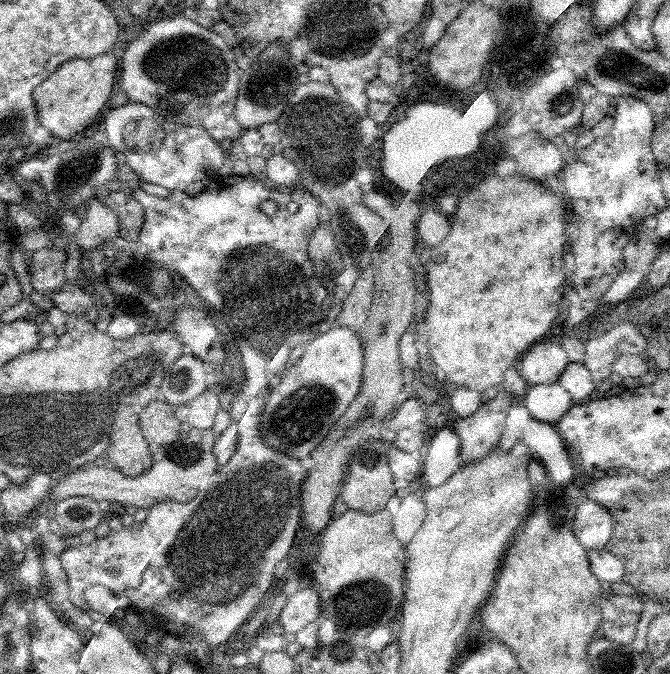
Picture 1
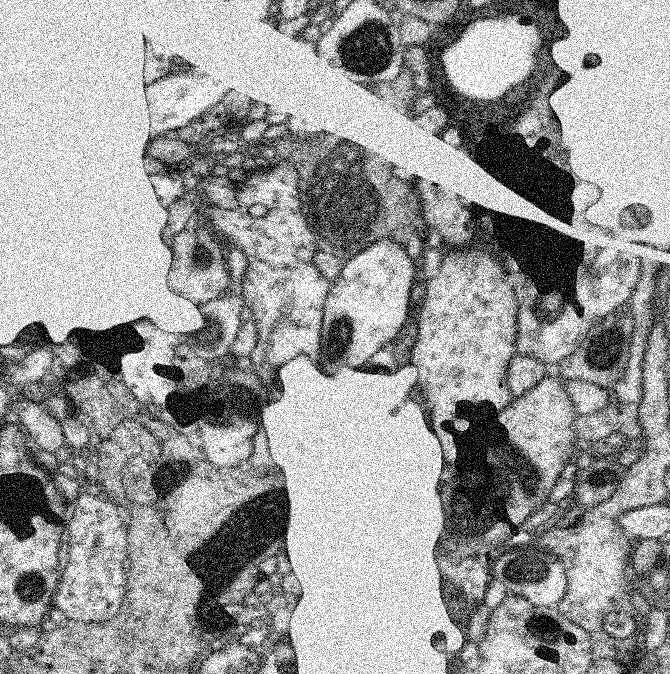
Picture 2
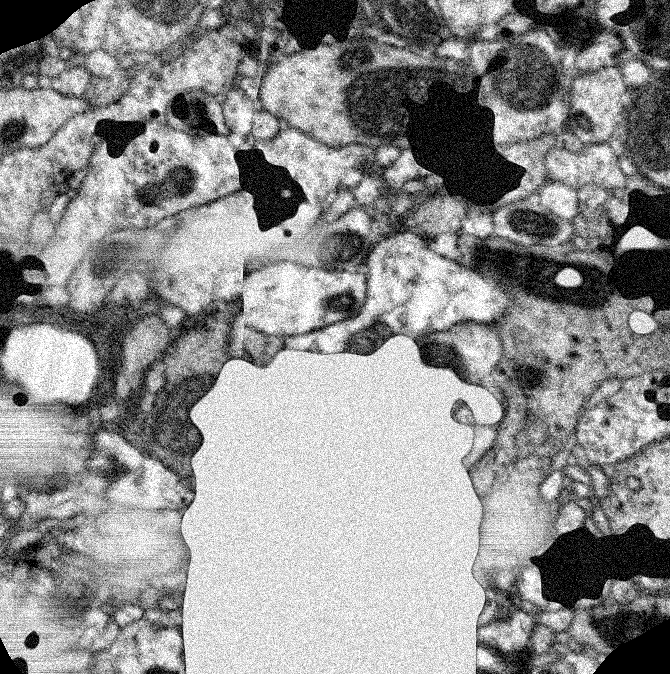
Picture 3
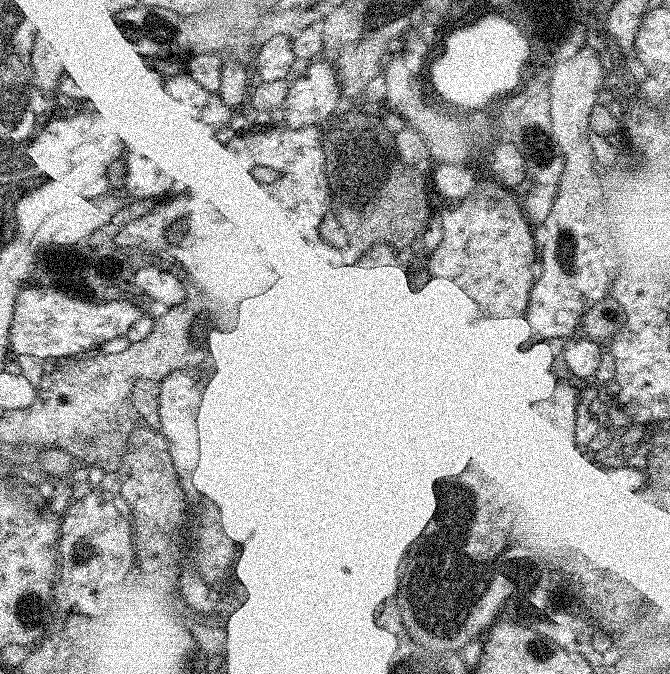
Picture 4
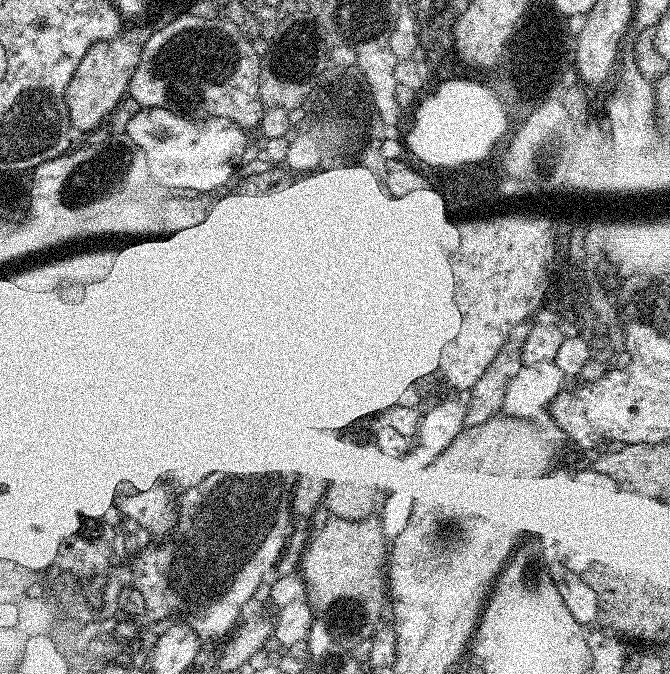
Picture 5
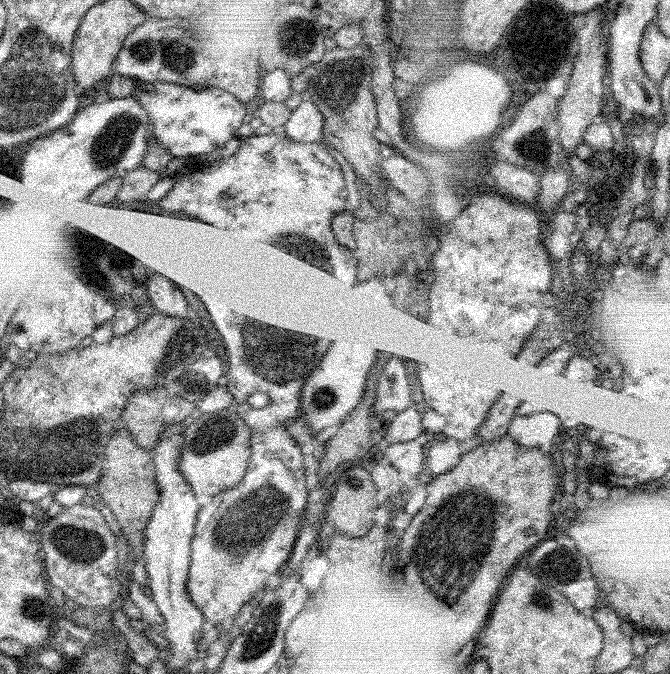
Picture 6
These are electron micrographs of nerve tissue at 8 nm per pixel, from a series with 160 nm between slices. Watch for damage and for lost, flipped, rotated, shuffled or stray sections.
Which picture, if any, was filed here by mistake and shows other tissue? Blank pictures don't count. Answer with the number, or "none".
none

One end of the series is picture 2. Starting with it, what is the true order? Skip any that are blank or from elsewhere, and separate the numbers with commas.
2, 3, 4, 6, 5, 1

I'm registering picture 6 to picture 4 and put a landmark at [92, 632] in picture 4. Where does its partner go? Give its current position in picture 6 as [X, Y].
[88, 624]

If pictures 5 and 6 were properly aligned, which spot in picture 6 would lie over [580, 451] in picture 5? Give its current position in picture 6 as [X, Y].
[570, 502]

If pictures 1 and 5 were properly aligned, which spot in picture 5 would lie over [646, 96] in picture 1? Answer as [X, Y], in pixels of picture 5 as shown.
[644, 125]

